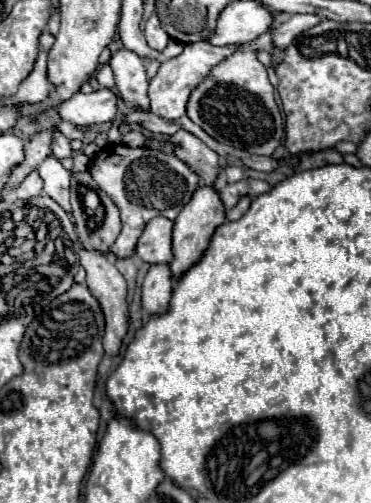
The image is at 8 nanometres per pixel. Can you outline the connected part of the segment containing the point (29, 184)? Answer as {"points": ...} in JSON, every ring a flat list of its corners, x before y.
{"points":[[38,172,34,174,28,174,16,188,16,196,18,198,34,198,34,196,40,196,42,194,42,178,38,176]]}

